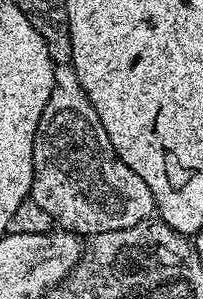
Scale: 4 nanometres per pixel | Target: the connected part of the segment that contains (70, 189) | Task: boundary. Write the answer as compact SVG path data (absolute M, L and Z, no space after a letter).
M58 64L54 70L54 86L50 89L50 99L42 118L38 118L38 130L34 138L34 174L30 198L50 214L53 225L65 232L75 232L81 238L91 238L114 230L126 230L135 224L145 223L153 215L154 205L150 186L118 158L102 130L102 122L78 82L78 74L71 64Z

